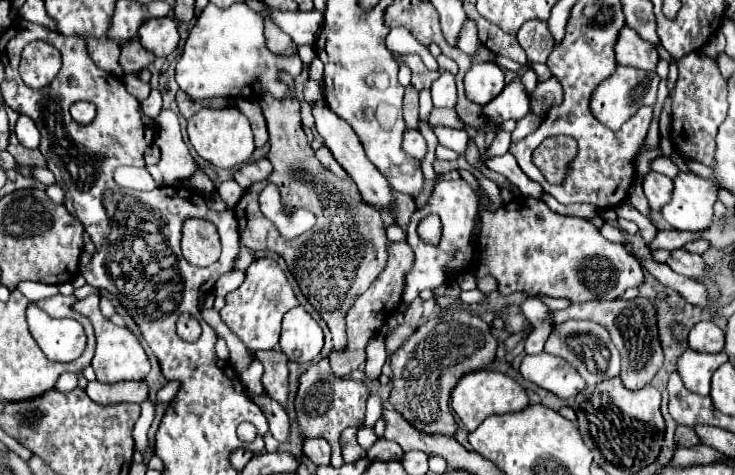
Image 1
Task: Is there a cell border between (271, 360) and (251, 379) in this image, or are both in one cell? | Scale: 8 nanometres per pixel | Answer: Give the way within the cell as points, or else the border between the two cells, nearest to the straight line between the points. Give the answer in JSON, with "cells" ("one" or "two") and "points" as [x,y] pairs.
{"cells":"two","points":[[255,355],[257,356],[257,359],[259,359],[259,361],[261,362],[261,365],[263,365],[264,367],[262,382],[266,391],[266,396]]}

